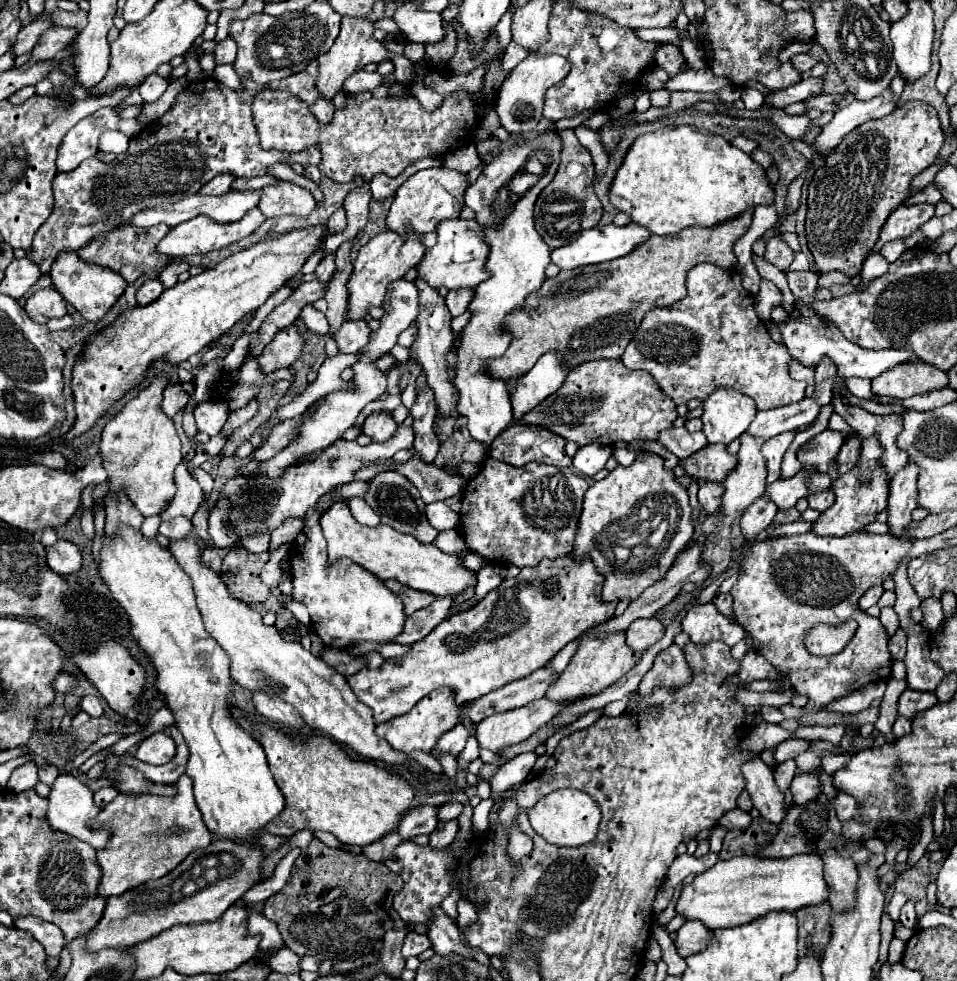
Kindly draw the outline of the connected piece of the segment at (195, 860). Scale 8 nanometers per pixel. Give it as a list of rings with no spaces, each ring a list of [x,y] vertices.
[[[216,839],[206,849],[192,851],[192,855],[168,875],[128,889],[122,895],[108,897],[102,919],[86,935],[86,949],[94,953],[104,947],[132,947],[174,925],[212,923],[220,919],[236,899],[258,883],[262,859],[264,855],[260,849],[248,849],[228,839]]]

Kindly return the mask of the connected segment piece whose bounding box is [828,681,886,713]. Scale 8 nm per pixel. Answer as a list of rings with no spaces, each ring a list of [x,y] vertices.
[[[876,681],[876,683],[868,683],[862,689],[854,691],[852,695],[834,701],[828,711],[840,711],[840,713],[858,713],[870,707],[870,703],[874,699],[880,699],[884,695],[886,689],[886,681]]]

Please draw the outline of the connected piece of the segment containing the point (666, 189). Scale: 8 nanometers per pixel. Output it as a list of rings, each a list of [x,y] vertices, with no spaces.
[[[696,125],[660,127],[652,133],[640,135],[628,149],[620,169],[616,171],[608,199],[612,207],[628,215],[632,223],[644,225],[654,235],[672,235],[684,227],[714,227],[746,211],[750,205],[770,205],[774,191],[768,187],[766,171],[740,149],[734,149],[724,137],[714,133],[700,133]]]

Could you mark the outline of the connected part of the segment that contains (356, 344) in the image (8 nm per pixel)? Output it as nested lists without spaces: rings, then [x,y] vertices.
[[[346,321],[336,333],[336,345],[342,353],[358,353],[368,345],[372,329],[366,321]]]

